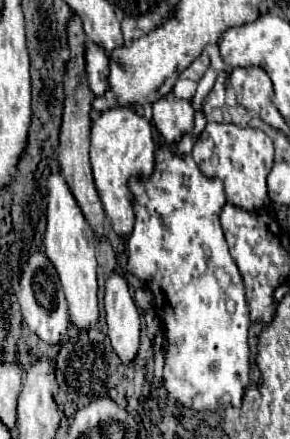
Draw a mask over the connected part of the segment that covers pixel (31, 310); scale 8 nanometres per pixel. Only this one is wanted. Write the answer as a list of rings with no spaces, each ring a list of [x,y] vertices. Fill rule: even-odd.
[[[35,252],[27,260],[27,264],[23,266],[19,304],[21,304],[23,320],[27,322],[27,326],[31,328],[31,332],[35,332],[49,346],[55,346],[55,344],[59,344],[63,340],[63,336],[67,334],[67,326],[69,326],[67,300],[65,300],[63,286],[61,286],[59,278],[57,278],[57,272],[55,272],[53,264],[41,252]]]

